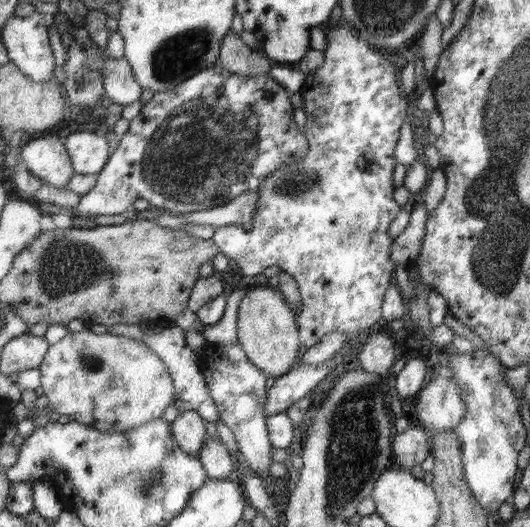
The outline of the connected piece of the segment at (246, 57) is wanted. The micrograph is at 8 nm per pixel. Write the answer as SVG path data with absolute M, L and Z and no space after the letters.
M231 31L221 42L221 55L218 63L228 71L242 75L264 75L274 64L259 48L244 43L240 35Z

